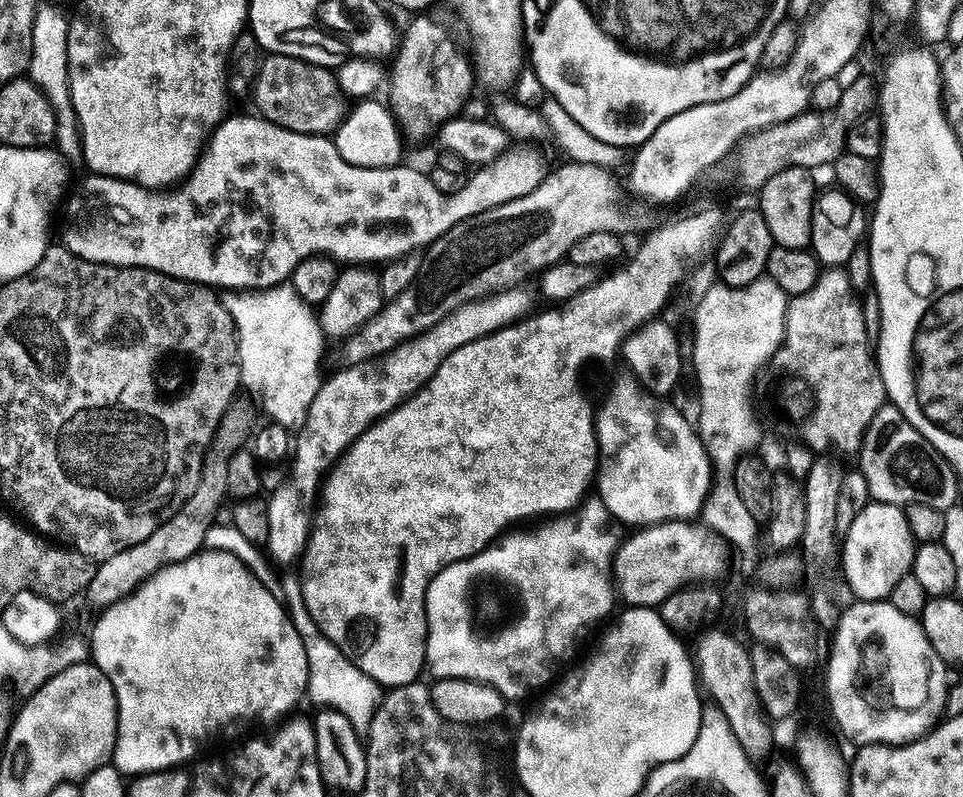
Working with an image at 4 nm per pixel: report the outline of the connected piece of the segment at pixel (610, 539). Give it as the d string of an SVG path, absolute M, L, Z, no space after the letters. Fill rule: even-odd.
M588 498L571 514L560 514L549 520L552 520L549 524L544 524L541 528L532 528L529 532L509 531L501 535L482 551L446 566L432 580L424 599L424 609L428 615L428 641L424 644L424 659L427 671L429 673L432 671L433 677L453 676L463 680L476 680L479 684L489 684L494 690L498 690L505 701L524 700L539 688L547 689L569 667L568 659L575 654L580 635L591 624L596 624L611 614L612 596L614 600L614 561L617 558L617 549L622 543L622 536L612 529L614 518L608 512L608 507L599 498L592 498L592 500Z

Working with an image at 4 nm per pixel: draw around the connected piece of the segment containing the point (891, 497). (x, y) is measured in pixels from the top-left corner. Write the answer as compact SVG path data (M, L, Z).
M891 402L884 403L868 423L868 429L864 431L864 440L858 449L858 470L866 478L866 486L870 486L870 494L875 503L932 506L932 484L928 478L924 478L924 484L910 486L908 450L914 448L914 440L920 442L918 438L914 438L917 434L918 430L910 426L907 418Z

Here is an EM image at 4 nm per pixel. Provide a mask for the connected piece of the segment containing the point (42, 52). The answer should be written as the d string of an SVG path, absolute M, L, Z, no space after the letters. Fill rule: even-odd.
M41 11L36 17L36 25L32 27L32 63L30 65L30 79L38 85L46 94L50 106L56 115L56 139L55 147L59 155L65 161L79 161L82 156L82 145L80 142L80 126L76 118L76 112L72 108L72 95L68 85L68 26L69 21L64 20L56 12Z

